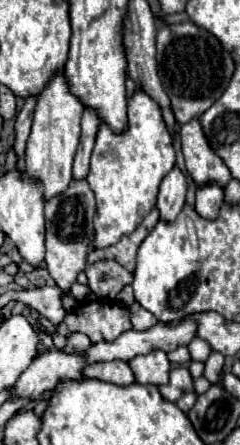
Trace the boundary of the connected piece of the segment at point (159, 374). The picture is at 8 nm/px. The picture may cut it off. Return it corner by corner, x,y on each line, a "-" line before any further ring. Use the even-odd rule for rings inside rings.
153,350
149,354
135,356
129,362
129,366
135,372
135,378
139,384
155,384
155,386
165,384
165,380
169,380
169,372
171,372
167,354
161,350

